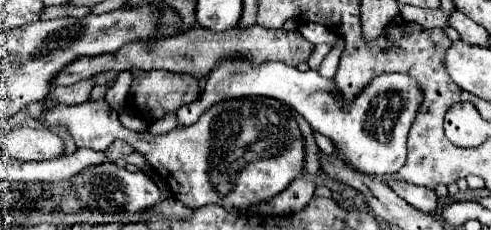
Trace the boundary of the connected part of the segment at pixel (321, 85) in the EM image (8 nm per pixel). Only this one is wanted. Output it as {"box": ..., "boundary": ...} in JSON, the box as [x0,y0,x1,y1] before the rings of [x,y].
{"box":[177,58,421,176],"boundary":[[[239,58],[237,62],[225,62],[225,66],[217,66],[217,70],[213,70],[213,74],[209,74],[203,96],[199,96],[199,100],[195,100],[193,104],[181,106],[177,110],[177,126],[191,126],[199,120],[199,116],[209,110],[213,104],[229,100],[229,98],[241,98],[241,96],[269,96],[275,100],[281,100],[285,104],[289,104],[293,110],[297,110],[315,132],[327,136],[333,146],[335,146],[335,154],[337,158],[341,158],[341,162],[345,162],[347,166],[351,166],[353,170],[357,170],[359,174],[365,176],[393,176],[399,172],[399,168],[405,164],[405,154],[407,154],[407,132],[415,120],[417,108],[421,104],[421,90],[417,86],[417,82],[405,74],[381,74],[377,78],[373,78],[373,82],[369,82],[369,86],[349,104],[345,102],[337,90],[333,80],[325,80],[321,78],[315,70],[309,72],[299,72],[293,66],[287,66],[283,62],[249,62],[249,58]]]}

